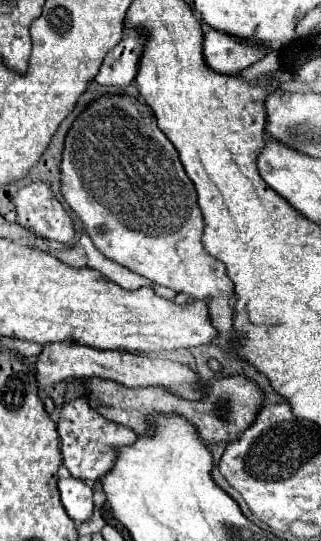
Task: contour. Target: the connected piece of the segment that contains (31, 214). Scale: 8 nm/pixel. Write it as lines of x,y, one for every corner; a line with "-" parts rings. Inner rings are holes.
34,182
22,188
16,194
16,212
18,224
32,228
32,232
38,232
48,240
74,246
76,242
74,224
64,206
54,198
48,184

